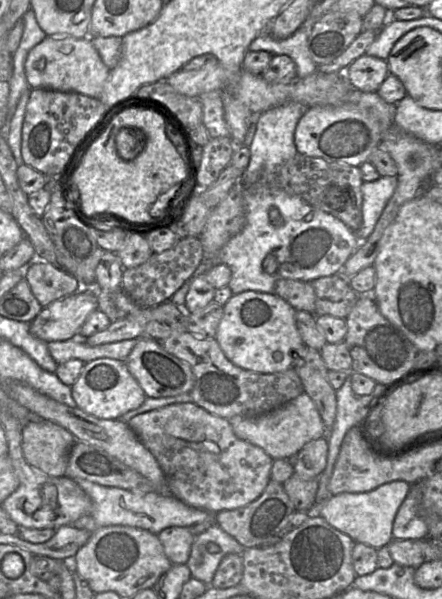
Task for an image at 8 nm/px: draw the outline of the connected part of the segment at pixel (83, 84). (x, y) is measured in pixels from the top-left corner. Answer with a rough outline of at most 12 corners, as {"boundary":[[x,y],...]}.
{"boundary":[[47,36],[25,62],[31,89],[100,98],[111,69],[90,37]]}

